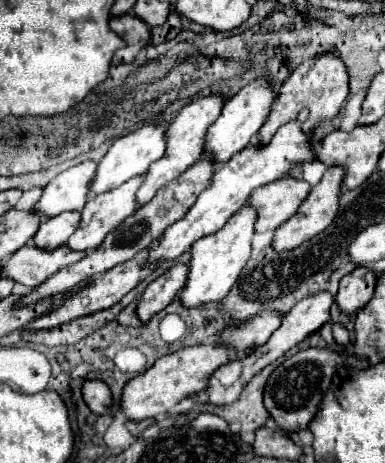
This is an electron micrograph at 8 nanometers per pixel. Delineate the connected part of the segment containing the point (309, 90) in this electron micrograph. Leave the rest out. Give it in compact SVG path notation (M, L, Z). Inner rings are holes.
M332 48L332 50L324 52L324 54L318 54L318 56L310 58L310 60L306 60L306 62L302 62L302 64L288 76L288 80L282 84L280 96L278 96L278 100L272 104L272 112L270 112L268 120L264 122L264 126L262 126L260 132L258 132L260 142L262 142L262 144L268 144L268 140L272 140L272 136L276 134L276 130L278 130L282 124L294 120L294 118L298 116L298 112L304 110L304 108L310 110L310 118L308 118L308 122L304 124L304 130L306 130L306 132L312 130L312 128L316 128L316 126L322 124L324 120L332 120L332 118L340 112L340 108L342 108L346 96L348 96L348 72L346 72L346 64L344 64L342 58L338 56L336 48Z

